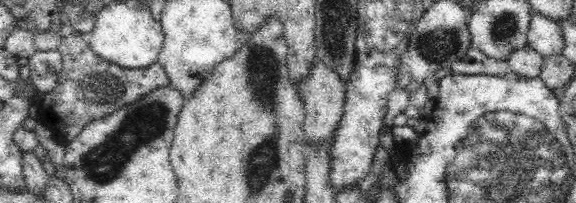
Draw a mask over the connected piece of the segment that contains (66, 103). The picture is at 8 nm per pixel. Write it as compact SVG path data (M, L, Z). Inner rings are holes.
M79 31L63 37L58 49L62 54L63 70L55 86L49 92L40 94L34 114L37 121L46 126L54 134L55 140L64 146L65 143L76 140L93 120L109 117L119 109L141 100L141 97L154 89L169 84L169 78L159 62L145 69L125 69L107 63L93 52L87 36Z

